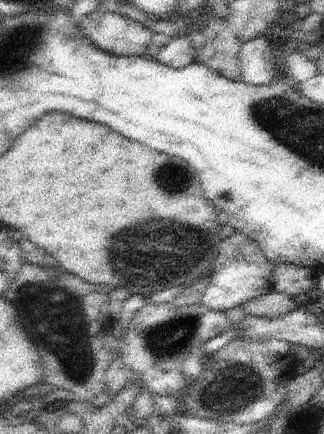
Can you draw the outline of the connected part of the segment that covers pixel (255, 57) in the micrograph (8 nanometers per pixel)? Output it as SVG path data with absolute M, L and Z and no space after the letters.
M256 36L244 43L239 52L243 81L251 85L266 85L275 80L274 46L268 36Z

